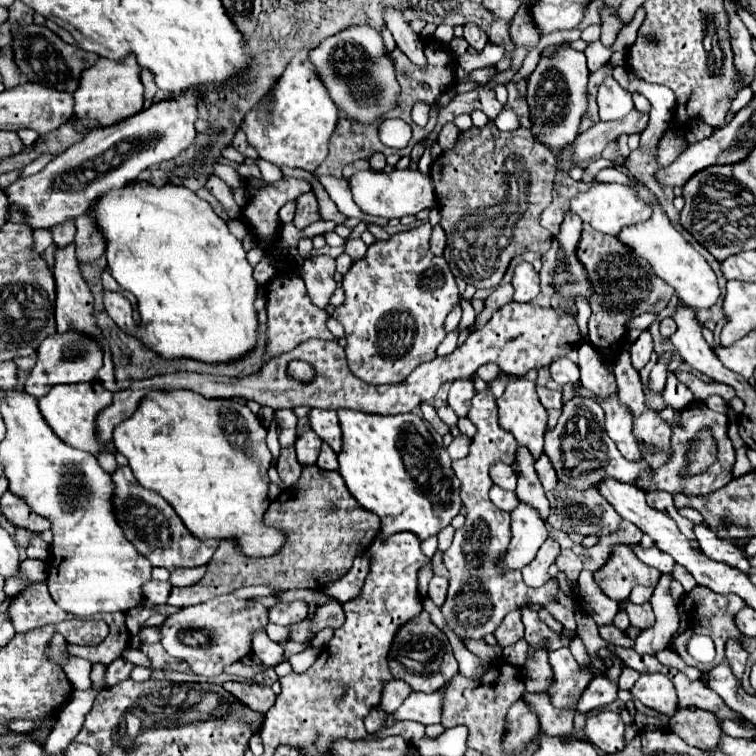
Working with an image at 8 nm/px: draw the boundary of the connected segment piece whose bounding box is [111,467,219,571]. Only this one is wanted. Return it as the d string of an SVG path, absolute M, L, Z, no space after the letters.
M119 467L111 477L115 479L115 485L117 485L113 503L115 503L115 515L119 519L119 525L123 527L127 539L137 547L141 555L145 555L153 563L153 567L165 567L173 571L179 567L207 565L211 561L219 541L215 539L197 541L187 531L183 521L177 517L173 507L165 499L161 499L161 495L157 495L155 491L141 487L135 481L129 467Z

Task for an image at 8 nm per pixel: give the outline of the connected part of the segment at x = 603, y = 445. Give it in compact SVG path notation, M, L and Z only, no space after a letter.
M573 397L563 407L555 429L545 433L545 455L557 471L557 479L577 491L597 489L597 485L609 477L637 485L639 477L649 471L647 461L631 463L619 455L615 443L611 443L607 431L603 431L603 409L595 401L581 397Z

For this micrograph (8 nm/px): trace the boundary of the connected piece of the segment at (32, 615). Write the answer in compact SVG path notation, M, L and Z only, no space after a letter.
M39 581L39 591L35 591L35 595L27 591L27 595L19 595L19 599L9 605L11 623L17 633L29 633L67 619L67 613L57 607L45 585L45 581Z

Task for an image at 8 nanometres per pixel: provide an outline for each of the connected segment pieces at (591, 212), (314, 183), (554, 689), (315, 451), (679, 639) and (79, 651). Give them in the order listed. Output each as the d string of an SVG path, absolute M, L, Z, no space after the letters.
M595 183L587 193L579 193L571 199L571 211L575 211L583 223L589 223L597 231L617 235L623 227L647 221L651 217L651 205L635 195L633 189L619 183Z
M287 169L287 171L283 171L283 175L289 175L289 177L297 177L297 179L309 181L311 187L315 189L315 195L317 195L317 201L319 201L319 209L321 209L323 219L325 219L325 221L333 221L335 225L344 222L345 217L341 219L343 215L337 211L337 205L329 199L329 195L327 195L327 191L323 189L323 185L321 185L311 173L305 173L305 171L299 171L299 169Z
M567 647L549 653L549 663L553 667L553 683L547 689L553 707L557 709L577 709L577 703L587 689L593 673L583 669L571 655Z
M313 431L303 433L301 437L297 437L295 449L297 449L297 461L301 465L315 465L317 457L319 457L319 449L321 449L321 439L319 435L315 435Z
M695 587L691 593L687 593L683 599L681 599L681 603L679 603L679 607L677 607L677 611L679 611L679 615L681 615L681 605L683 605L683 613L687 613L685 617L685 627L683 629L679 629L675 635L673 635L673 639L671 639L671 643L673 643L673 647L675 647L675 651L677 651L677 655L685 661L685 663L689 663L689 665L697 665L697 661L695 659L691 659L689 657L689 653L687 653L687 643L689 643L689 639L693 637L693 635L707 635L707 637L711 637L713 639L713 643L715 643L715 651L717 651L717 655L715 655L715 661L713 661L713 665L709 665L709 667L715 667L715 663L721 663L721 659L725 657L725 643L727 643L727 639L729 637L743 637L741 633L739 633L739 629L735 627L734 616L745 606L744 601L741 599L735 599L735 595L715 595L711 589L707 589L707 587Z
M113 613L111 619L109 619L109 637L97 645L97 647L79 647L79 645L69 645L69 651L73 655L79 655L79 657L85 657L85 659L91 659L91 663L101 663L105 667L109 667L115 659L119 659L123 655L123 651L129 647L129 641L131 641L131 635L129 635L129 629L125 625L125 615L123 613Z

